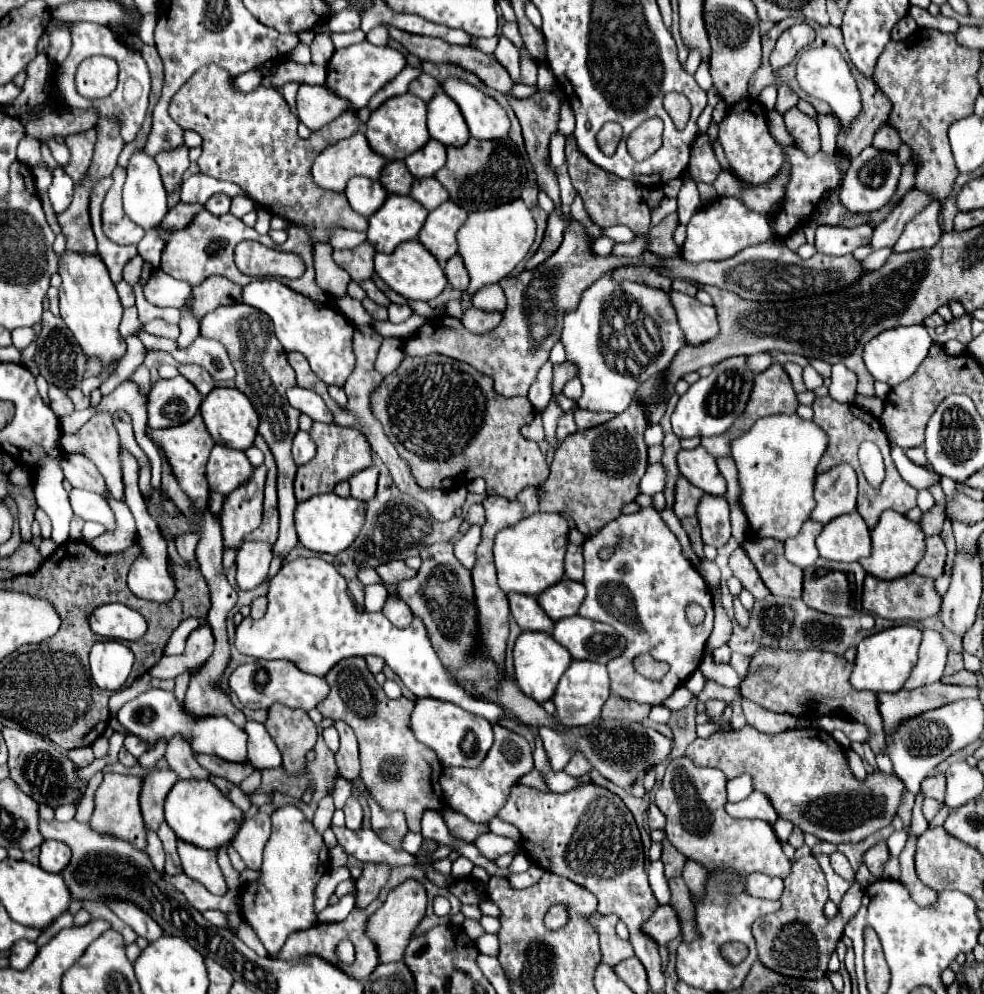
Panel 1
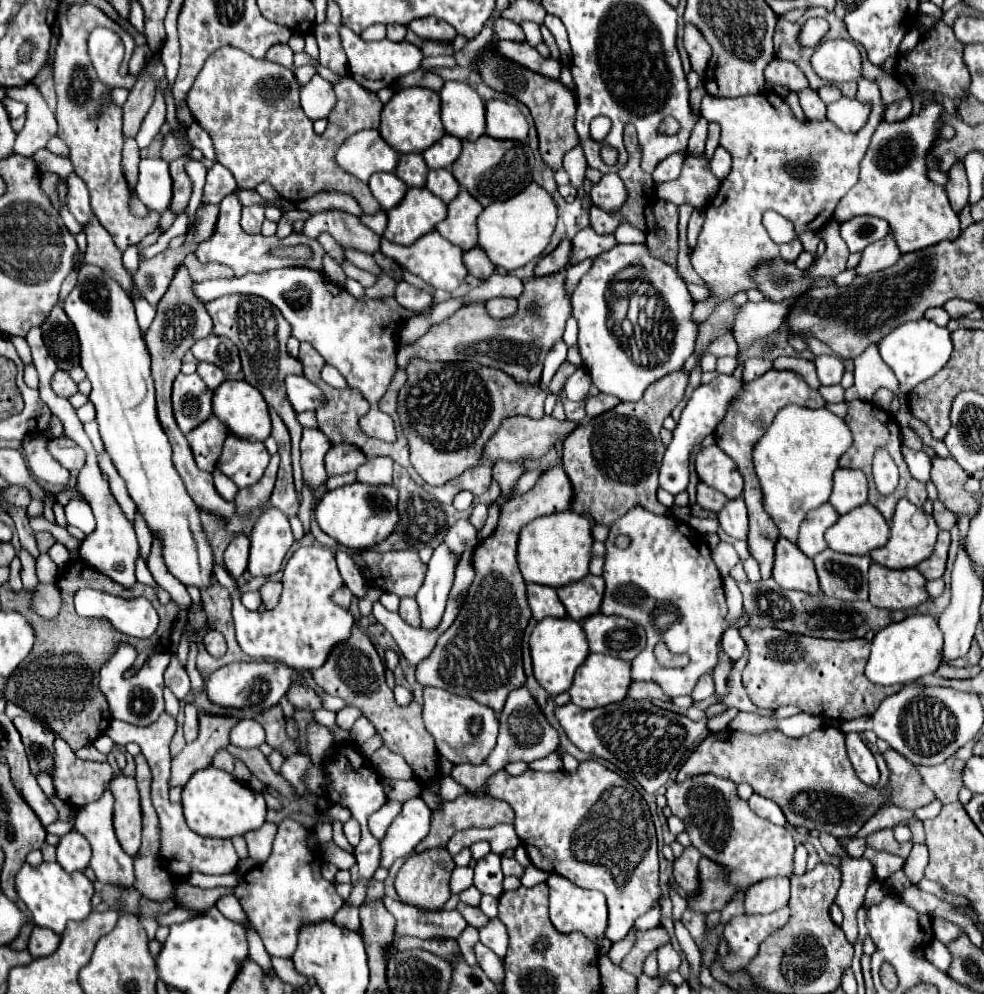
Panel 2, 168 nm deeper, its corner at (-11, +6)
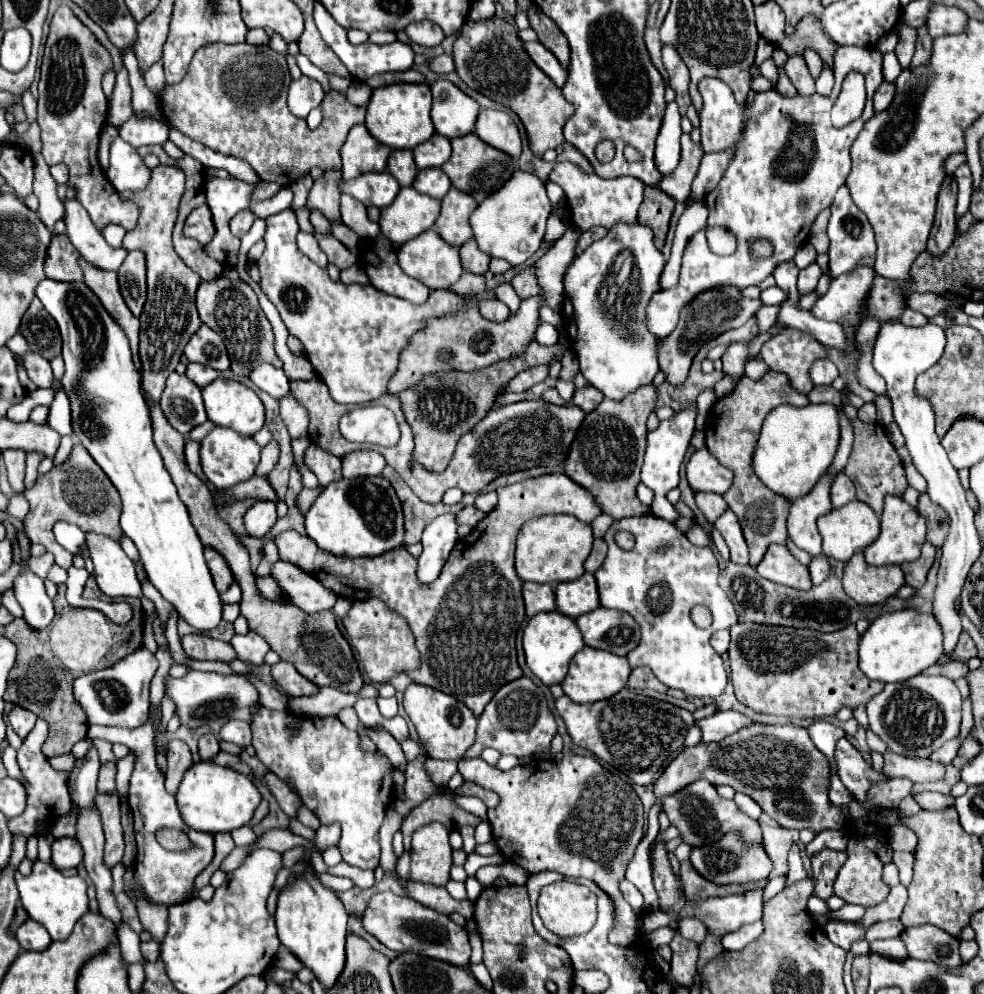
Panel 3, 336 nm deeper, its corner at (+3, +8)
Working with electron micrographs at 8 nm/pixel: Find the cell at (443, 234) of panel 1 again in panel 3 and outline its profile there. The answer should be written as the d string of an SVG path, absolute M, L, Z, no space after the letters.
M452 187L440 205L440 217L434 223L438 235L454 247L460 247L462 243L472 239L468 217L476 209L476 201L470 195L464 195L462 191L456 191L456 187Z

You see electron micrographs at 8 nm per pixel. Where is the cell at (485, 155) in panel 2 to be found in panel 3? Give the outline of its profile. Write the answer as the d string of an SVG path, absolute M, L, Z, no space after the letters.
M474 133L452 139L452 155L442 165L442 171L448 175L452 185L456 189L468 193L470 197L474 197L476 203L480 203L488 195L496 193L498 189L502 189L504 183L512 177L514 169L516 169L516 161L510 155L506 155L504 151L500 151L496 147L490 147L488 143L480 141Z

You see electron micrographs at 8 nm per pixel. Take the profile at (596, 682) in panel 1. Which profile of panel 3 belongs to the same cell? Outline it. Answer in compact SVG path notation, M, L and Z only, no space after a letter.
M584 647L570 661L568 675L562 681L562 689L576 703L594 703L594 701L610 699L612 695L616 695L626 685L628 675L630 675L630 665L628 665L626 657L618 657L618 655L612 655L608 651Z

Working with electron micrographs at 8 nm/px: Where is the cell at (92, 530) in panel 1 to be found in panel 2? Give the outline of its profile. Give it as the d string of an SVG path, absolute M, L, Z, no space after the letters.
M32 327L26 335L26 341L32 349L32 359L34 359L34 367L38 369L38 375L40 375L40 397L46 401L46 405L50 407L50 411L60 417L62 425L64 425L64 435L68 435L70 439L74 439L86 453L86 465L82 467L80 475L78 475L78 487L80 492L86 497L87 501L90 501L90 507L94 511L94 517L96 517L96 529L92 535L88 535L88 539L85 539L82 543L79 552L81 557L90 567L98 569L102 575L114 579L120 587L124 589L132 589L134 583L136 583L136 559L140 555L140 547L138 547L138 541L136 541L136 533L134 533L134 527L132 523L126 519L126 515L122 513L120 505L116 503L116 499L108 493L110 487L106 485L106 481L102 479L102 471L96 463L96 451L88 439L88 435L84 433L84 427L80 423L80 419L76 417L76 411L74 407L68 403L68 399L62 399L58 397L52 389L50 389L50 377L56 373L56 363L52 361L52 357L48 355L46 351L46 345L42 341L42 331L40 327Z

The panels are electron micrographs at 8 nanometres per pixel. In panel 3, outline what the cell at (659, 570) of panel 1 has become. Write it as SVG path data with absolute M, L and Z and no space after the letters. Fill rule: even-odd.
M642 515L642 517L624 517L610 525L610 529L604 535L604 541L608 545L608 555L600 569L594 573L598 583L598 595L600 605L606 609L616 609L632 615L636 623L640 625L640 645L628 653L628 663L632 669L636 667L650 667L654 675L668 687L668 689L680 689L688 699L692 697L718 697L726 687L726 669L722 657L712 649L710 637L714 631L730 629L738 623L738 615L732 607L732 601L718 585L718 563L712 547L696 547L692 545L682 531L678 531L672 523L666 519L654 517L654 515ZM616 531L630 531L636 537L636 545L632 551L622 551L614 543ZM694 605L706 605L712 611L714 623L710 629L698 629L690 619L690 609Z

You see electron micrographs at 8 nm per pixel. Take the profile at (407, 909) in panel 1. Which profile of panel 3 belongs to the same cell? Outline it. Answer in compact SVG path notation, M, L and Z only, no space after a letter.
M430 823L412 835L412 849L398 857L396 875L406 881L444 887L450 881L450 867L452 847L448 843L448 829L440 823Z

